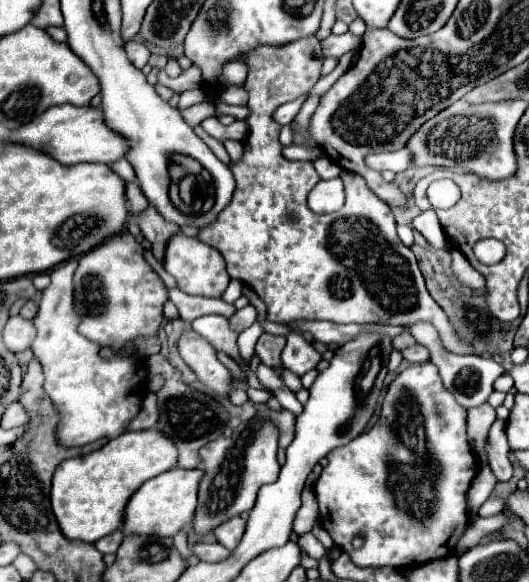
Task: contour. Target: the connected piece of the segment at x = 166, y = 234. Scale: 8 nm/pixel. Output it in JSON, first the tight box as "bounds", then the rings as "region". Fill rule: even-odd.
{"bounds":[137,205,179,263],"region":[[[149,205],[145,211],[141,211],[137,215],[137,223],[139,223],[145,239],[149,239],[153,243],[155,259],[163,263],[163,249],[165,249],[169,237],[179,231],[179,225],[173,225],[171,221],[163,221],[163,217],[159,217],[159,211],[155,211],[153,205]]]}

